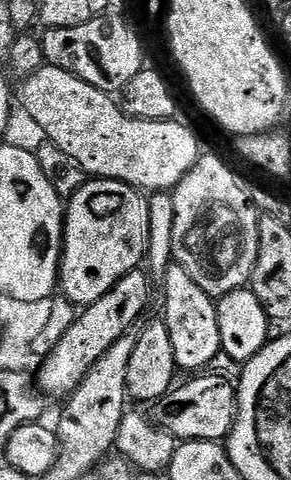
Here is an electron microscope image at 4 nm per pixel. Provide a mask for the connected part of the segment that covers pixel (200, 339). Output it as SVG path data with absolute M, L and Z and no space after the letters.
M173 262L166 268L164 287L166 287L164 319L168 326L168 334L172 337L172 354L176 358L179 369L187 368L190 374L209 369L206 367L214 359L219 359L222 351L218 305L215 297L200 290L200 286L192 282L192 277L186 273L184 266Z

